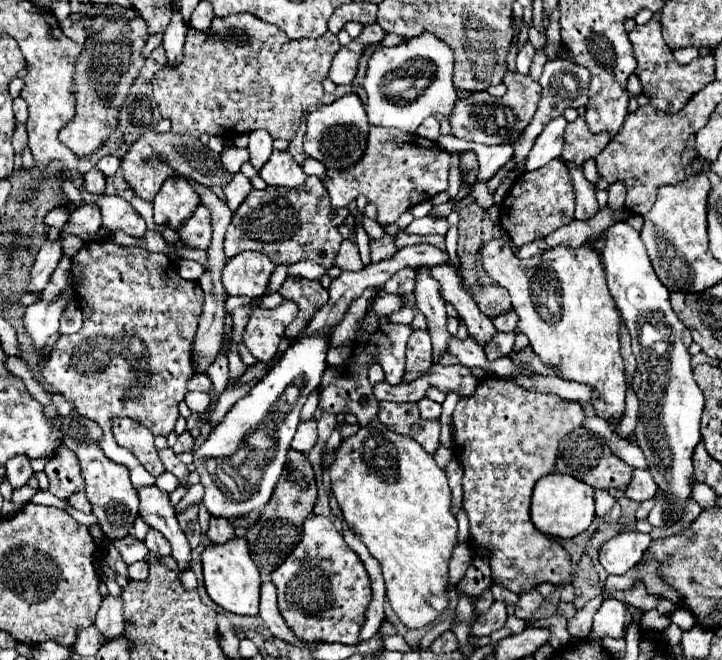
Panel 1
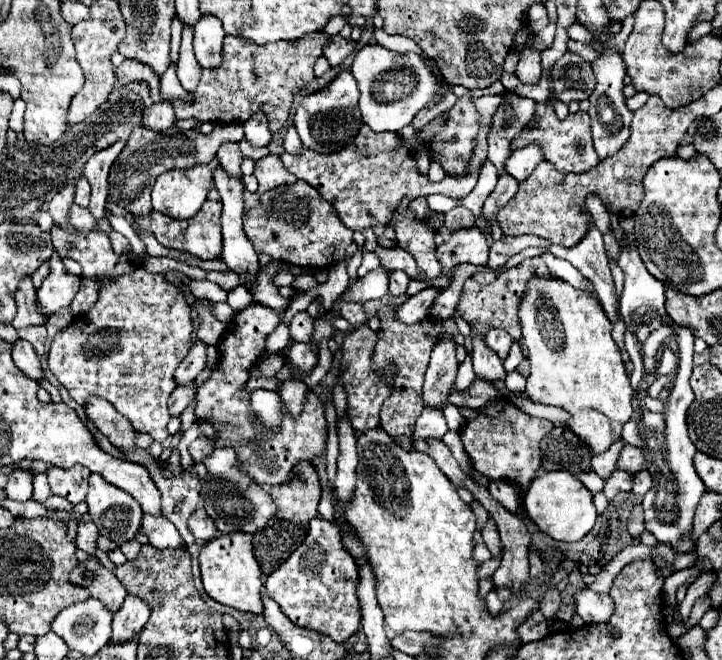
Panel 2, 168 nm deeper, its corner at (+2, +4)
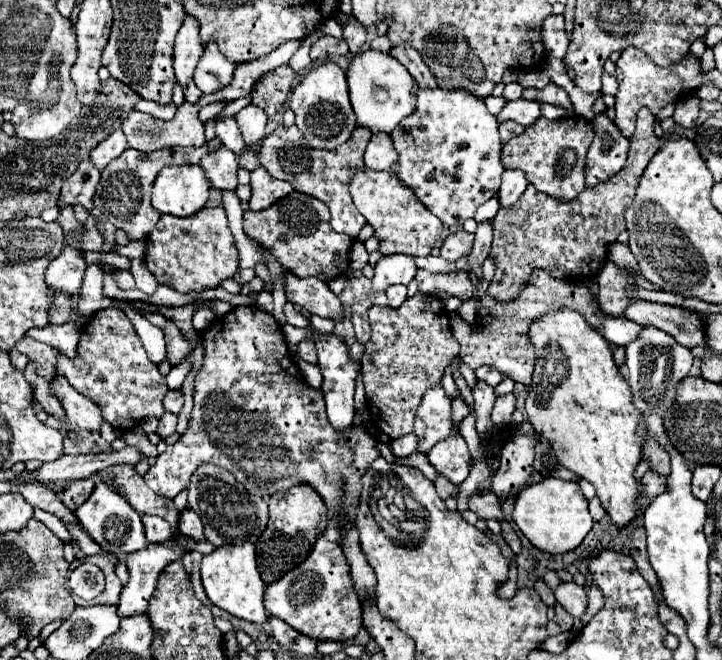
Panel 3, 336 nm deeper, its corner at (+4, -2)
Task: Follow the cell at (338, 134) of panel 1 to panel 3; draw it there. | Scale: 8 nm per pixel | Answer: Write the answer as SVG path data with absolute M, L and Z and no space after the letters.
M333 62L321 64L313 72L309 72L301 80L301 84L293 90L289 106L295 112L295 122L297 122L301 136L305 138L305 142L311 148L333 150L333 148L341 146L343 142L347 142L349 136L353 134L353 130L357 128L355 112L349 102L345 72Z

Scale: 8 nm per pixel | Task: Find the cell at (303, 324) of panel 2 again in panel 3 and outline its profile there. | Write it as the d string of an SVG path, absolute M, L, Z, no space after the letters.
M311 338L301 340L297 344L297 354L299 354L299 358L303 358L309 364L317 364L317 348L315 348L315 342Z

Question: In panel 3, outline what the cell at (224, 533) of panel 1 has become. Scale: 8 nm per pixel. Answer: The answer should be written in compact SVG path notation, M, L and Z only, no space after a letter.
M183 510L181 512L181 520L179 520L179 532L187 538L193 538L193 540L205 540L205 534L203 534L203 522L201 518L193 512L193 510Z

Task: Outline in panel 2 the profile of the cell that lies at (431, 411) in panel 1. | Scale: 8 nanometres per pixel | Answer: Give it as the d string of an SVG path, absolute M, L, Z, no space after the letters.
M425 408L415 422L415 430L411 432L411 440L425 440L425 438L443 438L447 432L447 422L441 410Z

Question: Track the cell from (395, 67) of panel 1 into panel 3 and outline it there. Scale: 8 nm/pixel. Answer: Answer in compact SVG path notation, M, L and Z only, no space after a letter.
M367 50L357 54L349 62L347 82L349 82L349 94L357 116L357 124L369 128L373 134L379 132L391 134L401 124L401 120L411 116L415 110L417 96L413 94L413 88L417 86L417 80L407 72L407 68L399 60L395 60L385 52Z

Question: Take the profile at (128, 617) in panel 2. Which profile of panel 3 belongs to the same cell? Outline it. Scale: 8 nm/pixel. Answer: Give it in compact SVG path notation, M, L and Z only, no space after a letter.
M169 540L165 544L147 544L141 552L131 552L123 560L129 566L129 582L121 592L121 600L117 604L119 618L147 614L149 598L155 588L155 580L169 562L181 558L183 550L187 550L187 540Z

